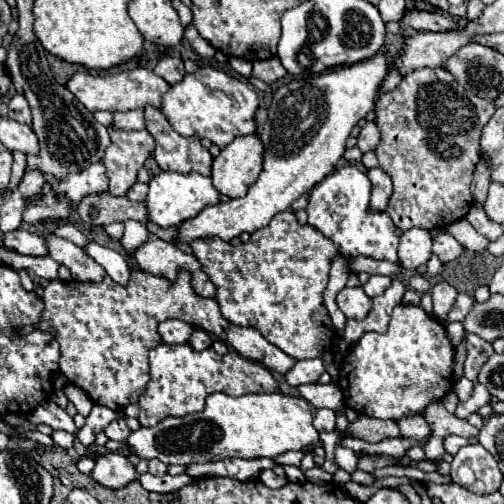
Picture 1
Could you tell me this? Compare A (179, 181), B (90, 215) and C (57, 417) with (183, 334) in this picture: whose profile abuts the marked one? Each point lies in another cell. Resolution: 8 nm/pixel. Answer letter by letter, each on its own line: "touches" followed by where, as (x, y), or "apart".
A: apart
B: apart
C: apart

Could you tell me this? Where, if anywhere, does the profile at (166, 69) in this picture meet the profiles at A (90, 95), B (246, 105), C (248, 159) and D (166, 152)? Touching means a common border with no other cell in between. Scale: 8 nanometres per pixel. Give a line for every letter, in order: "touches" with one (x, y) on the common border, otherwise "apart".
A: touches (161, 76)
B: touches (179, 80)
C: apart
D: apart

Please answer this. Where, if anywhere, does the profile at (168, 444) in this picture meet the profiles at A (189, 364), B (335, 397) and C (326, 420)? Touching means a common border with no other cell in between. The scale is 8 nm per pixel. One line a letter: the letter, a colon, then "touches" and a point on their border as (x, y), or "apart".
A: touches (205, 402)
B: touches (307, 401)
C: touches (313, 424)

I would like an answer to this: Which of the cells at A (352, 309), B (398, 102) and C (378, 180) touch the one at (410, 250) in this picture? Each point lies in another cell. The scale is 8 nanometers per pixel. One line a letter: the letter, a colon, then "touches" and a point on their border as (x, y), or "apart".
A: apart
B: touches (417, 227)
C: apart

